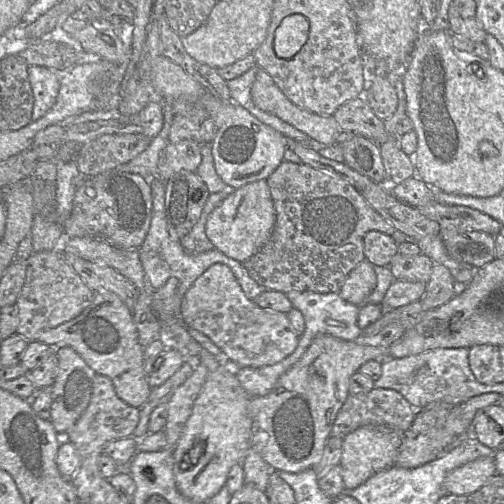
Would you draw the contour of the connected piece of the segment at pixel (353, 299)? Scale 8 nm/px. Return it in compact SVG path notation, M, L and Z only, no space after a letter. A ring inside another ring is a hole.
M364 259L348 274L339 294L347 302L361 306L376 287L374 265Z

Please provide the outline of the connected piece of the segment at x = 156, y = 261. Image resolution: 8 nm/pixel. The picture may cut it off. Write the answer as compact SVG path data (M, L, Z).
M160 176L156 179L157 180L153 180L151 184L153 199L151 226L144 243L138 249L149 288L157 290L162 287L170 277L176 277L179 280L178 295L182 302L183 297L194 282L212 265L221 263L227 265L232 270L243 292L250 300L254 301L262 292L269 290L250 277L243 263L227 257L216 248L199 254L186 253L181 241L175 241L170 237L167 227L165 200L168 180L164 180L160 178Z

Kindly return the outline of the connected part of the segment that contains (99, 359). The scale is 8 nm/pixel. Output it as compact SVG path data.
M94 292L92 303L77 317L42 331L36 341L52 348L69 346L97 373L109 377L118 397L140 409L149 398L151 387L144 369L144 347L139 343L133 313L113 292Z

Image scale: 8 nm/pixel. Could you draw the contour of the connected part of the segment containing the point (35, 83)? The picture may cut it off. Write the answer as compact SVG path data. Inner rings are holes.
M45 66L28 67L29 81L34 95L32 121L41 118L55 103L61 87L62 73Z

